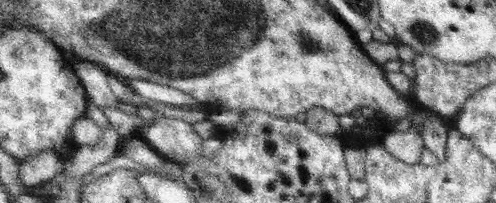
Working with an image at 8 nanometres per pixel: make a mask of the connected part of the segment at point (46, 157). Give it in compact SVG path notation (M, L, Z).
M51 151L22 162L22 179L27 186L47 186L65 171L66 160Z

